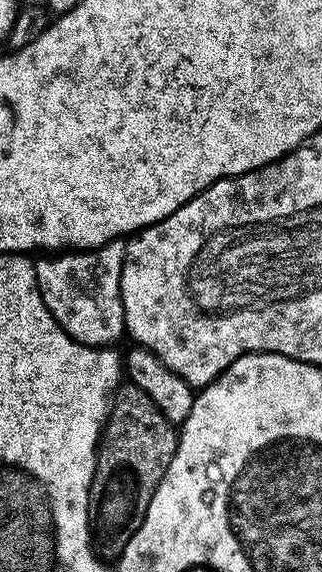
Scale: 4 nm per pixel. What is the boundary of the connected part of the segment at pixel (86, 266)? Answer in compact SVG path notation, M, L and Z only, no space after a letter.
M115 242L106 244L104 247L91 250L89 252L75 251L73 254L58 254L53 258L42 258L42 261L37 261L36 271L38 273L38 289L44 298L44 306L48 306L48 310L52 314L52 318L56 318L56 322L70 335L77 344L83 344L86 348L101 348L103 350L114 346L121 336L127 335L126 330L126 311L124 310L124 302L122 301L122 275L124 274L124 266L126 265L126 244Z

